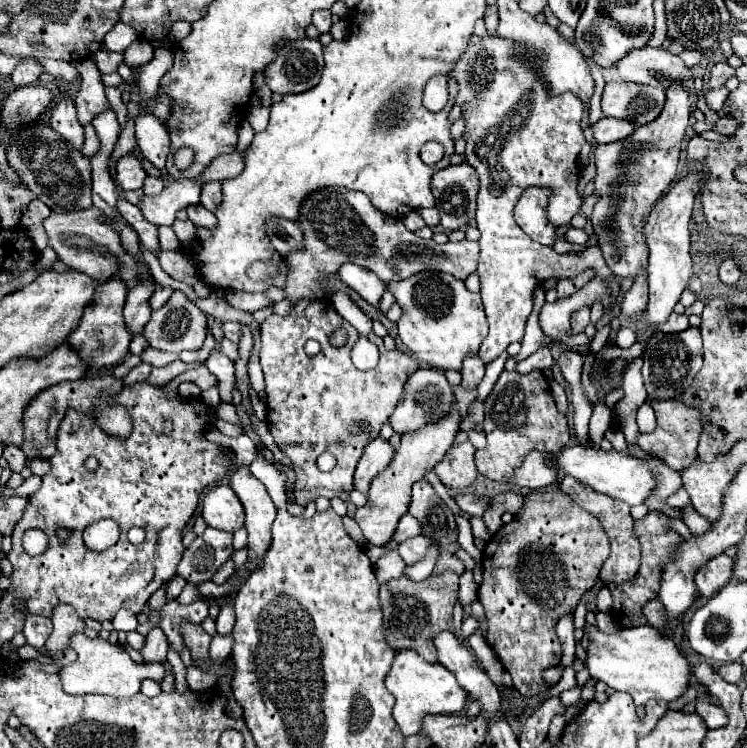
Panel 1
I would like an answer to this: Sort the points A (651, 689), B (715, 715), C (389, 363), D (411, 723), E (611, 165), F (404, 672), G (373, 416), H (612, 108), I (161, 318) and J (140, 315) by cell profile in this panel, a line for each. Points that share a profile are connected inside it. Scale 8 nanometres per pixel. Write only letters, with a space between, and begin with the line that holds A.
A
B
C G
D F
E
H
I
J

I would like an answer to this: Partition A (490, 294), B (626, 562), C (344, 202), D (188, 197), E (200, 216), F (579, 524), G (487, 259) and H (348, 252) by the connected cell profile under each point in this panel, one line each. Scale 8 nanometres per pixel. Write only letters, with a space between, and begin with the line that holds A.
A G
B
C H
D
E
F

